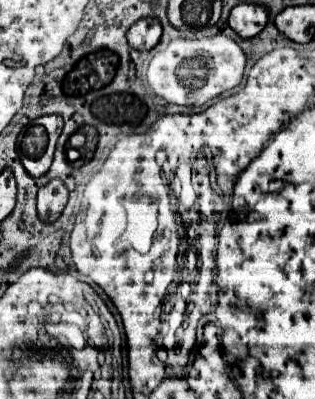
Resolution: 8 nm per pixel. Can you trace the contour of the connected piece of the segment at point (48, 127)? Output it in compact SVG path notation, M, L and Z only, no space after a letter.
M58 114L40 116L30 122L20 138L20 162L26 172L34 178L40 178L48 172L56 148L56 140L62 132L62 118Z

